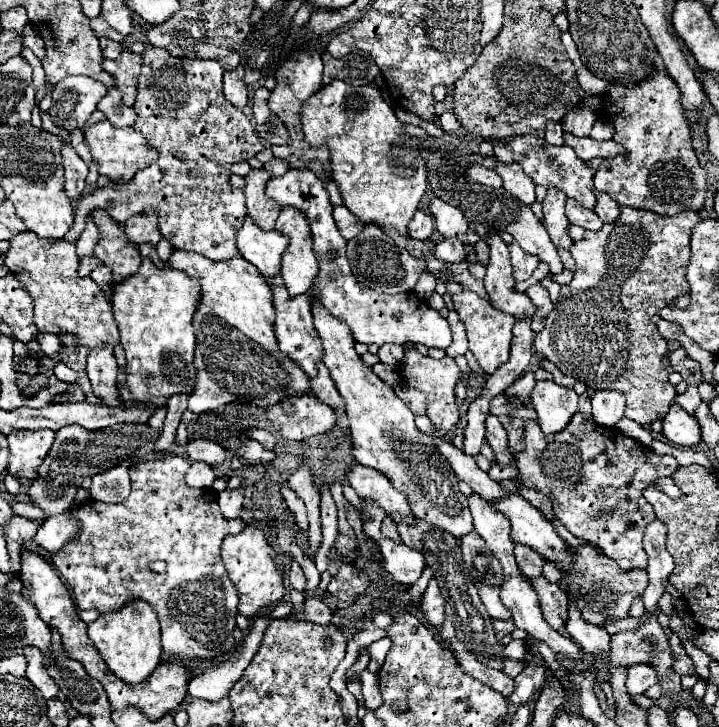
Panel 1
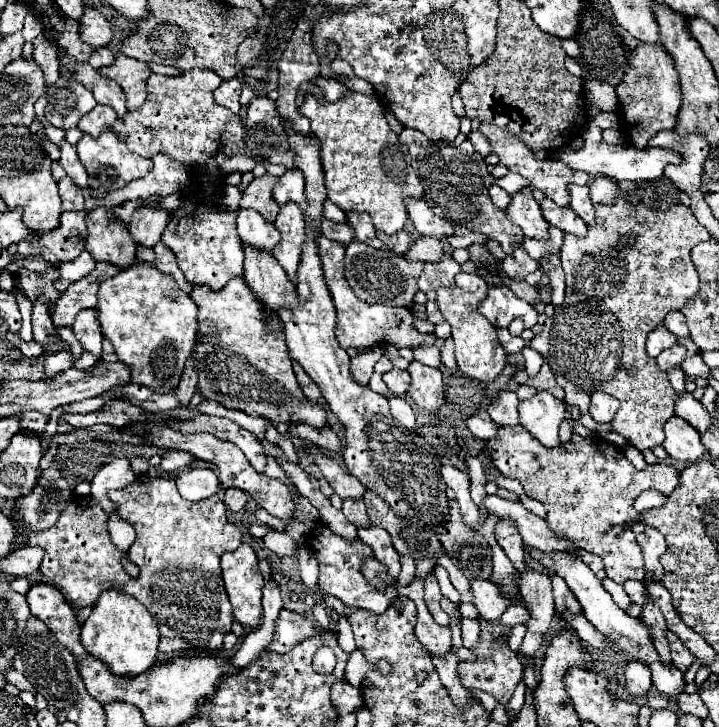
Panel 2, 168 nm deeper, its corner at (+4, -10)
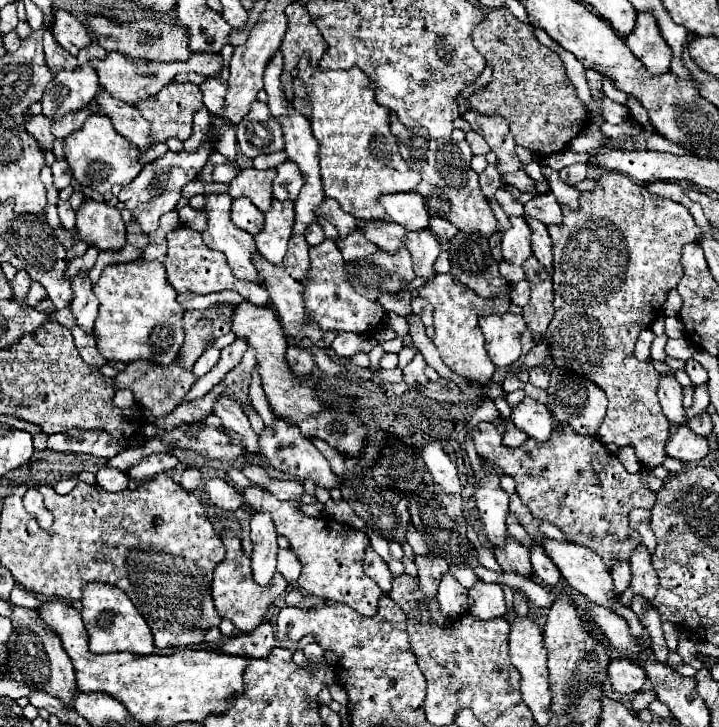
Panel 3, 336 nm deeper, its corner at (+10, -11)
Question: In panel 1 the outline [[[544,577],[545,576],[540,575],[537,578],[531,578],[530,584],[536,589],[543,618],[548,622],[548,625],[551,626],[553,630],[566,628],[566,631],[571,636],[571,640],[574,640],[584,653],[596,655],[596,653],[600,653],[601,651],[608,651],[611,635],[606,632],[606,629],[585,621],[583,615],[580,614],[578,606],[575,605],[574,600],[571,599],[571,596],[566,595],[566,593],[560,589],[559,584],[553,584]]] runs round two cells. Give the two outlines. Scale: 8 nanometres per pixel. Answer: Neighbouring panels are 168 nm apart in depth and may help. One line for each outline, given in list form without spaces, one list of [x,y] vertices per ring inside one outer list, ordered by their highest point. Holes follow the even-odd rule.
[[[540,575],[537,578],[531,578],[530,584],[536,589],[544,620],[553,630],[562,630],[565,628],[565,621],[568,620],[571,596],[566,595],[559,584],[553,584],[544,577]]]
[[[572,599],[569,601],[568,620],[565,621],[565,628],[571,636],[571,640],[574,640],[584,653],[596,655],[601,651],[609,650],[611,635],[606,632],[605,628],[585,621]]]

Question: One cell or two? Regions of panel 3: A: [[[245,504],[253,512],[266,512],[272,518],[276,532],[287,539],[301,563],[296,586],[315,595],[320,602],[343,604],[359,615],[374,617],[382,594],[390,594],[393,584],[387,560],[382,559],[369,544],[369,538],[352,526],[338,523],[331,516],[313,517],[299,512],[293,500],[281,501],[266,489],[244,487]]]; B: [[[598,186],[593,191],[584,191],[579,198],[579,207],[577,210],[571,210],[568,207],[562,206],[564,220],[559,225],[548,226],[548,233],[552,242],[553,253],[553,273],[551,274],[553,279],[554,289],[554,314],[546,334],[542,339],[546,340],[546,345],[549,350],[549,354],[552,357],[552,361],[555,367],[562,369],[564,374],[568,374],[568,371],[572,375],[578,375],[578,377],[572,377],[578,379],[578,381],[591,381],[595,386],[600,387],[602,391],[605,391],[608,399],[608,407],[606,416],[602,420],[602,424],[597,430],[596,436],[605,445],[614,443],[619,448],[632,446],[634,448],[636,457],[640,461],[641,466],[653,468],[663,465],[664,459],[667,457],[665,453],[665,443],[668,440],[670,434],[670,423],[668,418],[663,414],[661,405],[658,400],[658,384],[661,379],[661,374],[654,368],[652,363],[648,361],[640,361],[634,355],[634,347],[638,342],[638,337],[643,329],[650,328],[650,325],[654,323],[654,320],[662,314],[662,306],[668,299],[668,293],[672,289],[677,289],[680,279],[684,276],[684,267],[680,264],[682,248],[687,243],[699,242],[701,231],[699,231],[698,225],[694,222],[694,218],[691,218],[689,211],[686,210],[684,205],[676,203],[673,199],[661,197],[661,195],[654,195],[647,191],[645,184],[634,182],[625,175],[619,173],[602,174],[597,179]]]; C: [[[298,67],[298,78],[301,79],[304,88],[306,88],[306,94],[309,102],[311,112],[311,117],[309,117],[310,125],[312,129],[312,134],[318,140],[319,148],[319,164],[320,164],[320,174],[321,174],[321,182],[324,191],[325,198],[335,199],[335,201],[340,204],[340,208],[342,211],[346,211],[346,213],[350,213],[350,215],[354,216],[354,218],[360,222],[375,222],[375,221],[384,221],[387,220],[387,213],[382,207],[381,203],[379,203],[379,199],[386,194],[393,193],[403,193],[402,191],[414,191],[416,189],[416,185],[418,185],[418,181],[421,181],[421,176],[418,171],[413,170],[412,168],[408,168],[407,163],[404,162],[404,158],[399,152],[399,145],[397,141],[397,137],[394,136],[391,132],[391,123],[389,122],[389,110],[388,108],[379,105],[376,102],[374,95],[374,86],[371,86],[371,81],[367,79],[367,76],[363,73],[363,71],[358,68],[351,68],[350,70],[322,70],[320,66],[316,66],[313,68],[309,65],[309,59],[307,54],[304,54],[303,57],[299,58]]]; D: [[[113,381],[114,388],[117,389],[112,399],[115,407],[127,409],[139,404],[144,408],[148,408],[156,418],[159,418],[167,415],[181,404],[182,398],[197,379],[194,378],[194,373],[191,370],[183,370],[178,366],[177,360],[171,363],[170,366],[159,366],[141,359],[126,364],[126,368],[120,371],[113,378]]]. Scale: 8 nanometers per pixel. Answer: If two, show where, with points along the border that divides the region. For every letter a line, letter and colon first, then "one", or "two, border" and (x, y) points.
A: two, border (370, 545), (365, 551), (362, 569), (383, 593)
B: one
C: one
D: two, border (117, 389), (127, 388), (133, 394), (136, 403)

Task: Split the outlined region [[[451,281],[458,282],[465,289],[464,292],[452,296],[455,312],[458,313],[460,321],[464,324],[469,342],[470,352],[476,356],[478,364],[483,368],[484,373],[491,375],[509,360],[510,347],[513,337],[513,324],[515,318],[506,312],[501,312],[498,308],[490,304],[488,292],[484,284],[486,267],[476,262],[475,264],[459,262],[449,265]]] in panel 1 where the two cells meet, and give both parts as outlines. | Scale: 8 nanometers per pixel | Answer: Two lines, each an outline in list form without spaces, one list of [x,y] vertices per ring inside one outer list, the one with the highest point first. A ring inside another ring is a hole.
[[[459,262],[449,265],[451,281],[458,282],[464,289],[478,294],[483,300],[489,300],[484,284],[486,267],[476,262],[475,264]]]
[[[466,289],[464,292],[452,296],[452,301],[455,312],[458,313],[460,321],[465,326],[470,352],[476,356],[475,358],[484,373],[491,375],[500,368],[501,364],[509,360],[515,318],[492,307],[489,300],[483,300],[475,292]]]

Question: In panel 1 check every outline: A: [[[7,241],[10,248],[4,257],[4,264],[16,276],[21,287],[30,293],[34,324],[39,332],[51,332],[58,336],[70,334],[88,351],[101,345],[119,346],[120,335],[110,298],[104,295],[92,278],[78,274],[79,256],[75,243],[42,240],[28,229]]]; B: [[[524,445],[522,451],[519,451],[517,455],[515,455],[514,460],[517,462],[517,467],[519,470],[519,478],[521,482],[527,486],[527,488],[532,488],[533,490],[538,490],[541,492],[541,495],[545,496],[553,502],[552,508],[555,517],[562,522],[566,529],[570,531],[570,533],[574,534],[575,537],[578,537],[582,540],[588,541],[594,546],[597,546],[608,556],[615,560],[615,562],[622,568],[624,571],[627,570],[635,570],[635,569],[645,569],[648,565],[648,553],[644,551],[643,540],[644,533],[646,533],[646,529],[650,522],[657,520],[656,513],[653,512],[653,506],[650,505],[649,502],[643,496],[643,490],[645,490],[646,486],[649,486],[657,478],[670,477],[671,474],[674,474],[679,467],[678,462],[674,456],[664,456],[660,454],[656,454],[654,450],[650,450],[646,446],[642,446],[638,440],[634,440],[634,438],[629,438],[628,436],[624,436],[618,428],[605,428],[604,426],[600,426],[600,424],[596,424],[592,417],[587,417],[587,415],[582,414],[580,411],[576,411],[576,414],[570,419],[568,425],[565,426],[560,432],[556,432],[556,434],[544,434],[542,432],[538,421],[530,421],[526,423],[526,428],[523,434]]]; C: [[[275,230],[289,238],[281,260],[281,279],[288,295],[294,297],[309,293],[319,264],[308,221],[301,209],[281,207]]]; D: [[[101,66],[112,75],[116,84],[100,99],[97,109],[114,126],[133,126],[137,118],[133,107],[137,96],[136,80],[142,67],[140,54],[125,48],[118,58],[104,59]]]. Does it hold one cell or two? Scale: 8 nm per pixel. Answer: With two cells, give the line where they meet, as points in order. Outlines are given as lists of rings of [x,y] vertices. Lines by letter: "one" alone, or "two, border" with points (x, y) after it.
A: one
B: one
C: one
D: two, border (115, 86), (120, 93), (121, 101), (132, 107)

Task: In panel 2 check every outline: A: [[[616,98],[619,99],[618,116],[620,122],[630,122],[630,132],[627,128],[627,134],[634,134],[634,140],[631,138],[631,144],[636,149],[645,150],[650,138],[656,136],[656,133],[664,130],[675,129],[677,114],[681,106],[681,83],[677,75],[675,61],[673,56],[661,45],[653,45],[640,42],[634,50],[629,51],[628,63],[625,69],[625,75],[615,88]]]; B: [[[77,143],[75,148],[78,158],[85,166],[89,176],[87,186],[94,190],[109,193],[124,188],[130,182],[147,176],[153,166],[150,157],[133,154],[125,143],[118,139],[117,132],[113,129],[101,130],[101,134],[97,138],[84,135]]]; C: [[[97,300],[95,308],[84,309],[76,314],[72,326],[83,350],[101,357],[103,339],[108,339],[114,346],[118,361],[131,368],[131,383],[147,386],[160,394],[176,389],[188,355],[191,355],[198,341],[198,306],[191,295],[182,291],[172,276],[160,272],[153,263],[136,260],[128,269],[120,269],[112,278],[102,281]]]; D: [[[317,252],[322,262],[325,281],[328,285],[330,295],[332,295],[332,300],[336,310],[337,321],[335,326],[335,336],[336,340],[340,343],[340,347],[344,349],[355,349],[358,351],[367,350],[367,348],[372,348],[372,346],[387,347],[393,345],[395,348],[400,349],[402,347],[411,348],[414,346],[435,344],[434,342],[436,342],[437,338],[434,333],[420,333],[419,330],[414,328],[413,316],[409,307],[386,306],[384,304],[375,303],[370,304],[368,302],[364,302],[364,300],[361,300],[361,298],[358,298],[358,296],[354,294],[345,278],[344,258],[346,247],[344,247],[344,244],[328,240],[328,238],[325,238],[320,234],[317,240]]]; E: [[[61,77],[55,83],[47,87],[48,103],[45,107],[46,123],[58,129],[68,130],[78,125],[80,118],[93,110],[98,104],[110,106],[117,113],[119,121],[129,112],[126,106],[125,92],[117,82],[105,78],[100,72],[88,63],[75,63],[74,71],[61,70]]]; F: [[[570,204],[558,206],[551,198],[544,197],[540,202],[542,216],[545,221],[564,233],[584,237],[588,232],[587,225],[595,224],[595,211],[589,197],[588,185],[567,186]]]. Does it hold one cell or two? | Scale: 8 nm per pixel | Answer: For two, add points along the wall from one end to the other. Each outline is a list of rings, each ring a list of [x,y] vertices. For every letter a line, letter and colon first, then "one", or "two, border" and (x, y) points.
A: one
B: one
C: two, border (96, 308), (96, 317), (100, 324), (103, 338)
D: one
E: two, border (61, 77), (76, 78), (98, 103)
F: two, border (569, 207), (578, 215), (587, 224)

